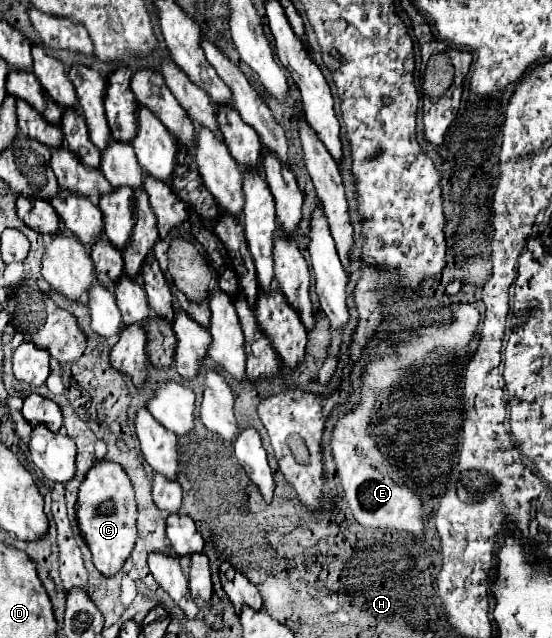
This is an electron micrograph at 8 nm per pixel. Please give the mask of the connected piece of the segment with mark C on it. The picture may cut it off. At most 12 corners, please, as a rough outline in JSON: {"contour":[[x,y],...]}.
{"contour":[[96,463],[78,491],[78,527],[102,575],[136,543],[126,471]]}

